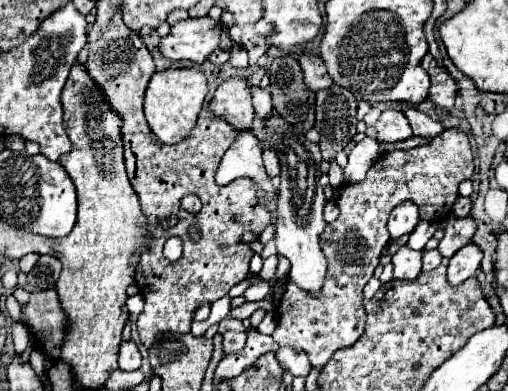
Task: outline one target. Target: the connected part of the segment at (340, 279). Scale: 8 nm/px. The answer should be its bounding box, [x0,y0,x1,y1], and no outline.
[273,130,475,366]

